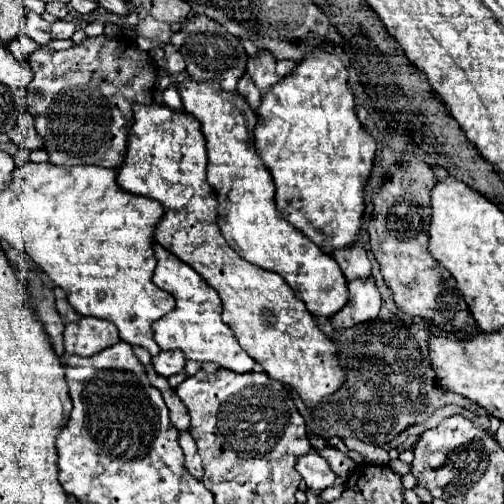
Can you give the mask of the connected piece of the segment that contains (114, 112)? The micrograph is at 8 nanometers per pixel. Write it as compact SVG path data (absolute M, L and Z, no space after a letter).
M94 36L74 44L68 50L38 48L28 60L34 78L26 92L26 110L34 116L38 134L44 138L44 150L56 166L94 164L102 168L120 168L126 158L128 130L134 122L134 104L152 104L152 90L156 86L156 66L148 52L138 50L134 38L128 36Z

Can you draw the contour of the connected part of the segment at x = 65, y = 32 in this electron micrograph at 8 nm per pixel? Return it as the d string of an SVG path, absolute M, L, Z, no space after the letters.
M56 20L52 24L52 38L54 40L56 38L70 38L74 34L74 30L76 30L76 26L72 22L68 22L68 20Z

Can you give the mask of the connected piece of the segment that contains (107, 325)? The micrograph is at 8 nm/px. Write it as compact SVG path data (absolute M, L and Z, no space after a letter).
M80 318L78 322L66 324L64 330L64 346L68 354L92 356L116 342L120 342L120 336L114 324L100 318Z

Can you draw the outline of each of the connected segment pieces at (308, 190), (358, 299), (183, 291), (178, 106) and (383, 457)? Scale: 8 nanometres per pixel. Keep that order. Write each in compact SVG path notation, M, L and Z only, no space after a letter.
M312 50L278 84L262 94L258 124L254 128L256 150L276 184L280 214L324 252L334 252L356 242L364 216L364 184L372 170L376 140L356 118L356 104L348 84L348 68L334 54Z
M360 278L348 282L348 302L342 310L338 310L330 322L336 328L352 328L360 322L376 320L380 310L380 292L376 288L374 278Z
M160 244L154 246L154 254L158 260L156 272L152 276L152 282L174 296L176 310L168 312L164 318L156 320L152 324L154 340L160 346L160 350L182 350L186 360L198 360L198 362L216 362L222 368L228 368L232 372L252 372L254 358L250 358L234 338L234 332L230 332L230 326L222 322L222 302L218 292L206 284L206 280L190 268L186 262L170 254Z
M172 84L166 92L164 92L164 104L172 110L174 108L174 112L182 112L182 102L180 102L180 96L178 96L178 90L174 88L176 84Z
M344 438L343 442L349 449L361 453L363 458L365 459L364 462L366 464L384 466L388 465L390 461L388 452L382 447L362 442L361 440L358 440L356 438Z

